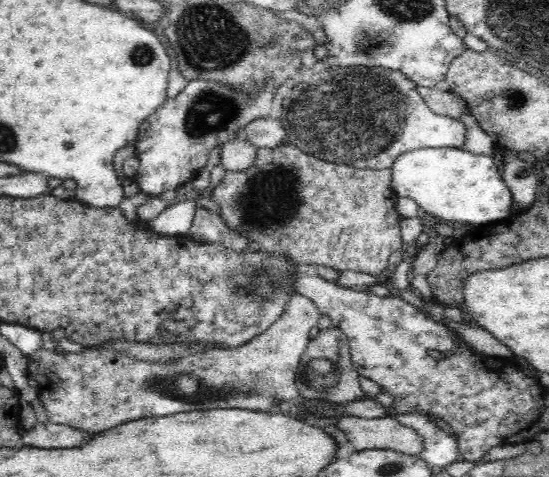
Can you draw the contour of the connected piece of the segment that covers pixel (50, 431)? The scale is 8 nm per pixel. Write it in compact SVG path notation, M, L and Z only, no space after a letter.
M51 422L38 423L35 428L24 432L22 443L38 448L61 449L61 447L79 447L81 443L89 441L97 435L92 431L83 431L70 425L61 425Z

